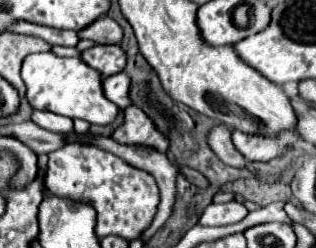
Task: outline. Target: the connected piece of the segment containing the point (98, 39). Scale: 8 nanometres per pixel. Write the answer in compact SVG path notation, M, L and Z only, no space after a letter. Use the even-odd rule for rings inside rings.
M99 17L91 27L79 33L81 39L91 39L95 43L119 43L123 39L123 29L111 17Z

